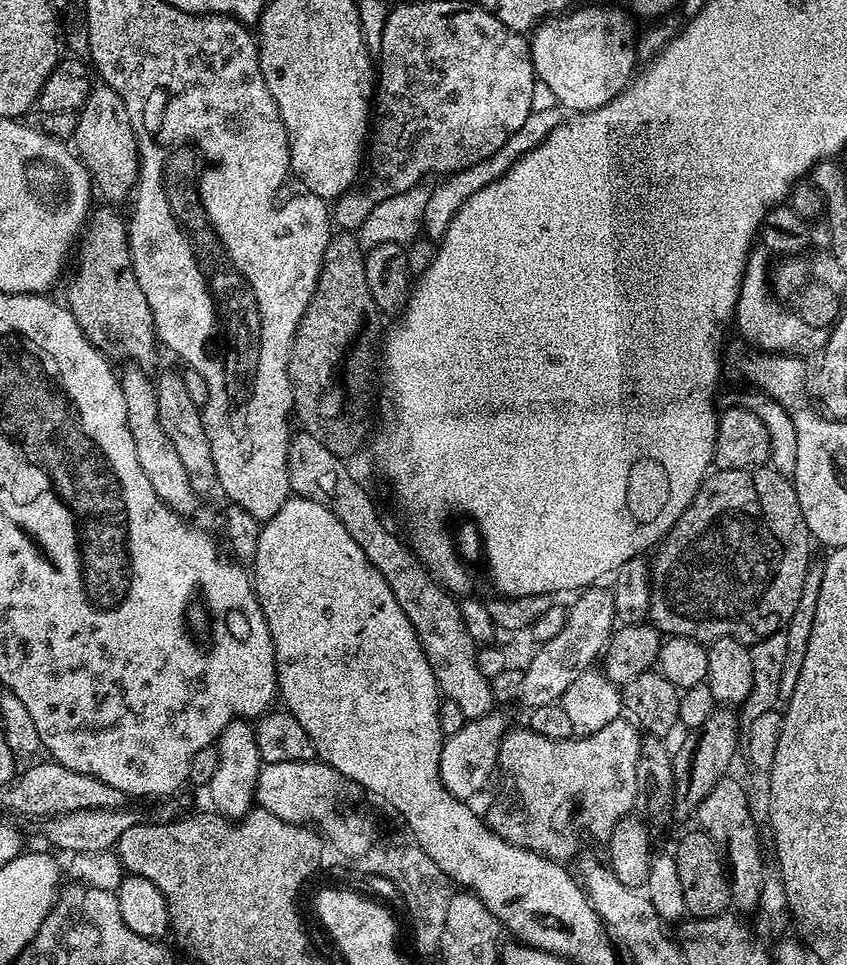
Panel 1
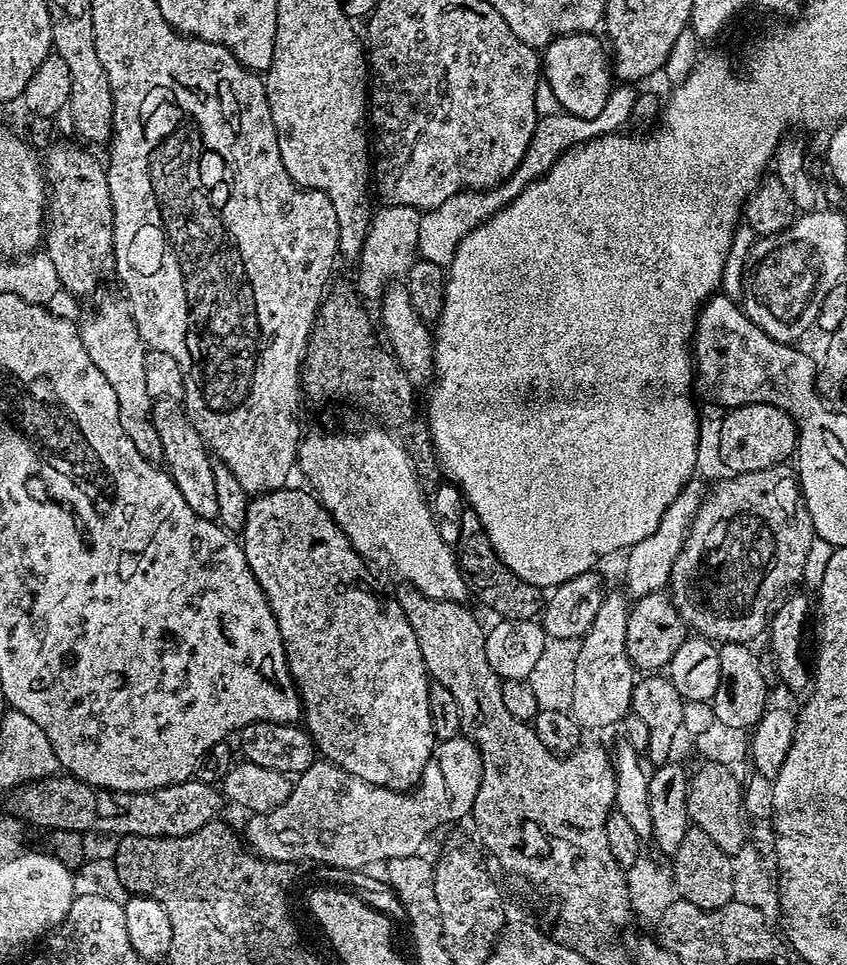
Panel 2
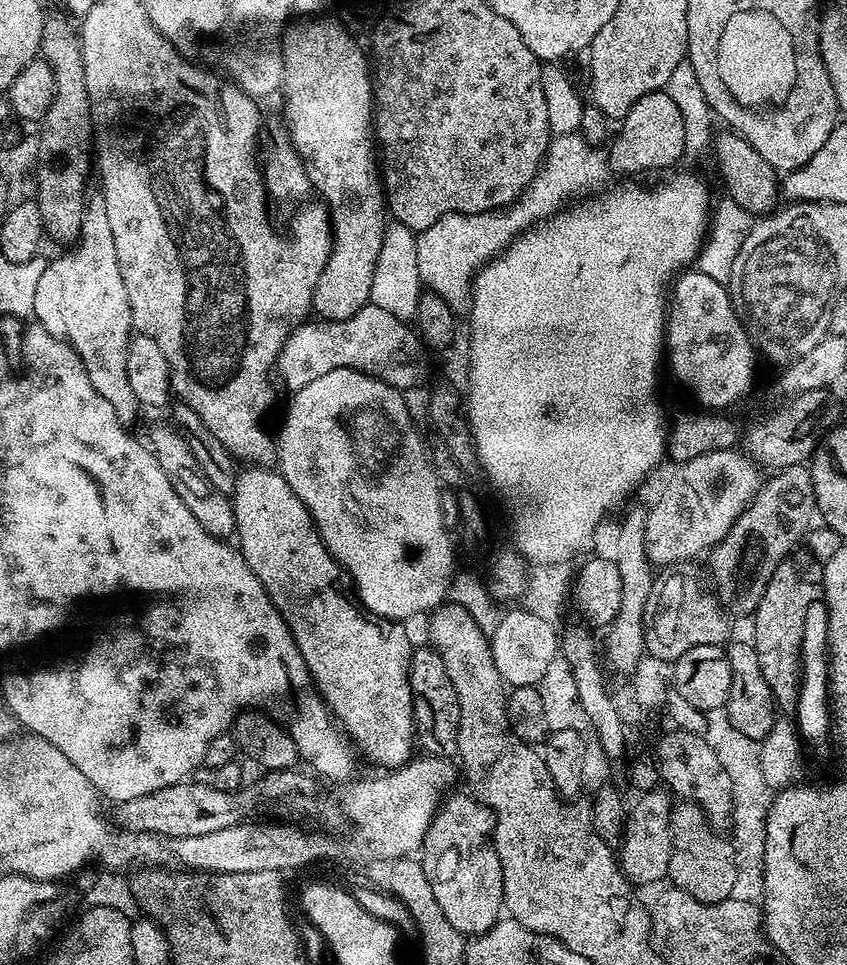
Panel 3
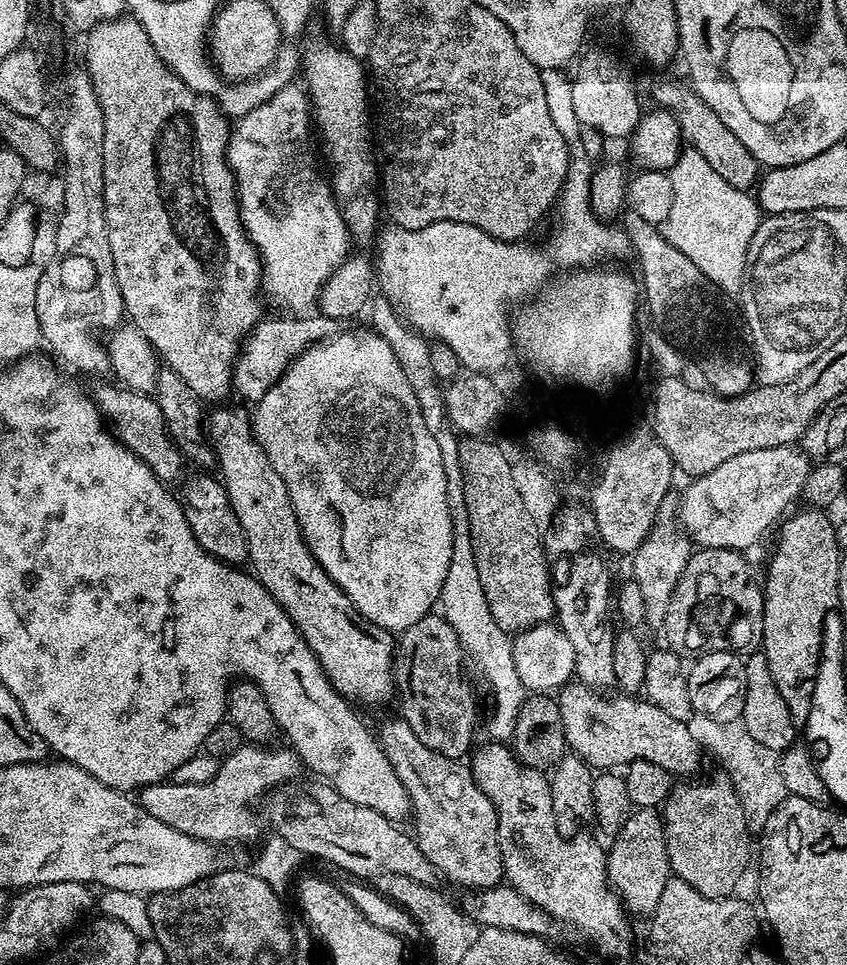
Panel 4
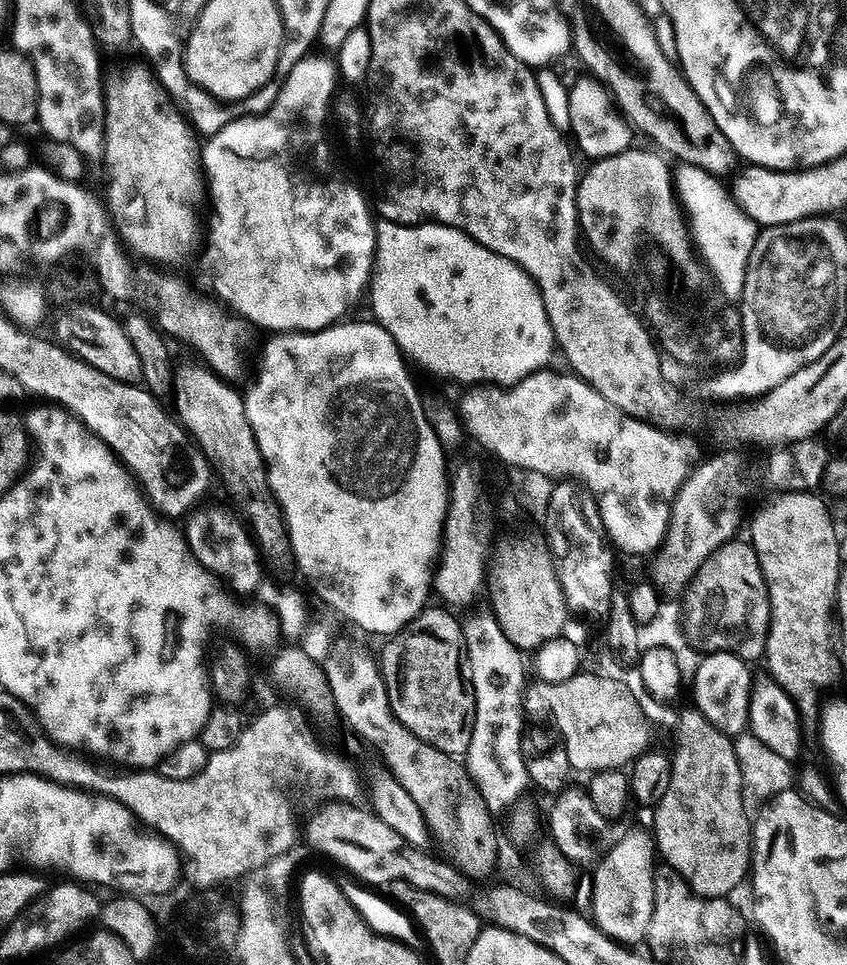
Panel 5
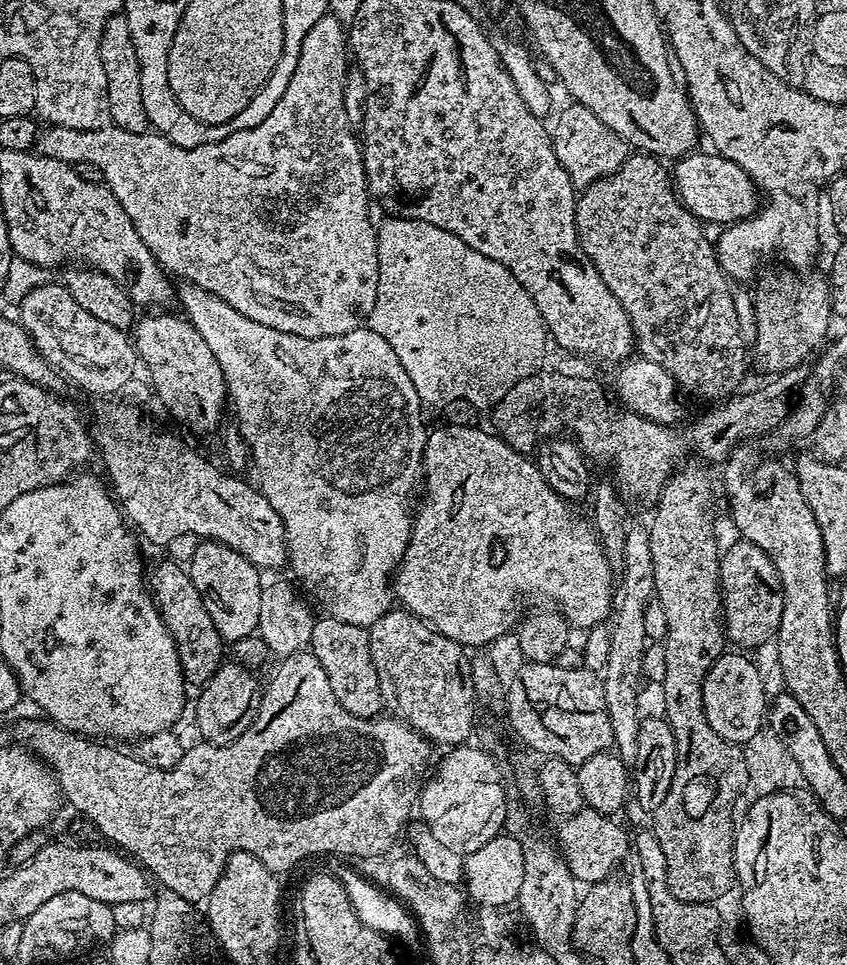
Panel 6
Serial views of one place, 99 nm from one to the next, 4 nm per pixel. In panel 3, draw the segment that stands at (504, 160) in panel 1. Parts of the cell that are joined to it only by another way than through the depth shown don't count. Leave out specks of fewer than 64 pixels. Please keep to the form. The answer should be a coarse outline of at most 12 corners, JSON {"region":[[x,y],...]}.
{"region":[[553,136],[507,208],[419,233],[421,285],[467,309],[476,273],[534,222],[603,189],[609,153]]}

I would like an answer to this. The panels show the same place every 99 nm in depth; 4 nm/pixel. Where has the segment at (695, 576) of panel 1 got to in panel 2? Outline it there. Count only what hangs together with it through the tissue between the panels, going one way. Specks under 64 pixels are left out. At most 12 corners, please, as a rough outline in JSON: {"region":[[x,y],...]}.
{"region":[[787,463],[725,475],[669,574],[695,635],[763,637],[817,539]]}

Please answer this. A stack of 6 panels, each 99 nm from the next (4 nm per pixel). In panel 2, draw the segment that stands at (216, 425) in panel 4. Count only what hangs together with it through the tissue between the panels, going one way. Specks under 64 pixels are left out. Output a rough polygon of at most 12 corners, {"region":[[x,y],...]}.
{"region":[[311,491],[242,543],[317,753],[415,788],[438,741],[400,603]]}

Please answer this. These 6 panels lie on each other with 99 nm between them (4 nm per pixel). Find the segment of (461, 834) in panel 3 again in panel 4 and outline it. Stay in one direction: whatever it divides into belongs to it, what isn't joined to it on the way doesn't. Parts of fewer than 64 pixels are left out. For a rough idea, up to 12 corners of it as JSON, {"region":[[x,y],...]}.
{"region":[[402,718],[378,739],[414,839],[463,890],[504,880],[498,814],[467,763]]}

